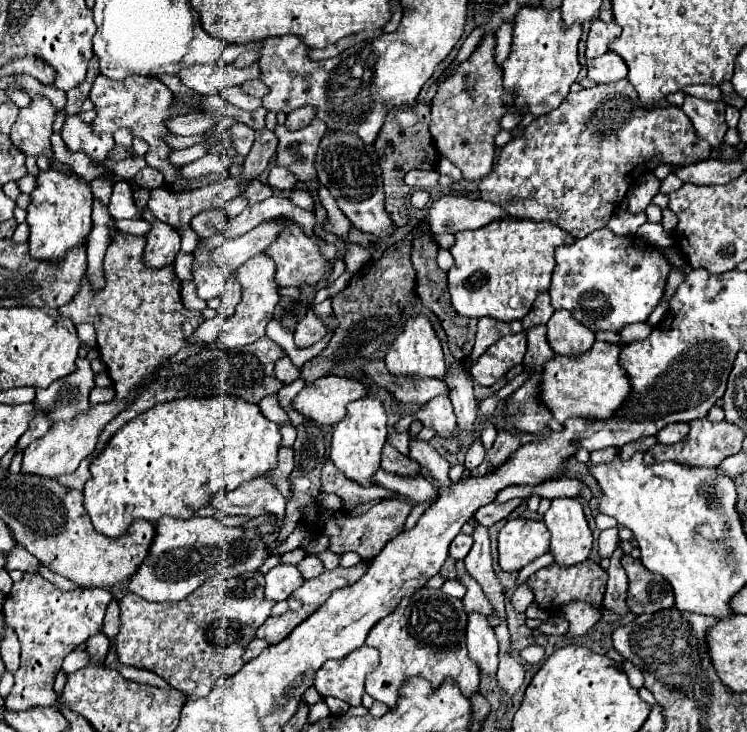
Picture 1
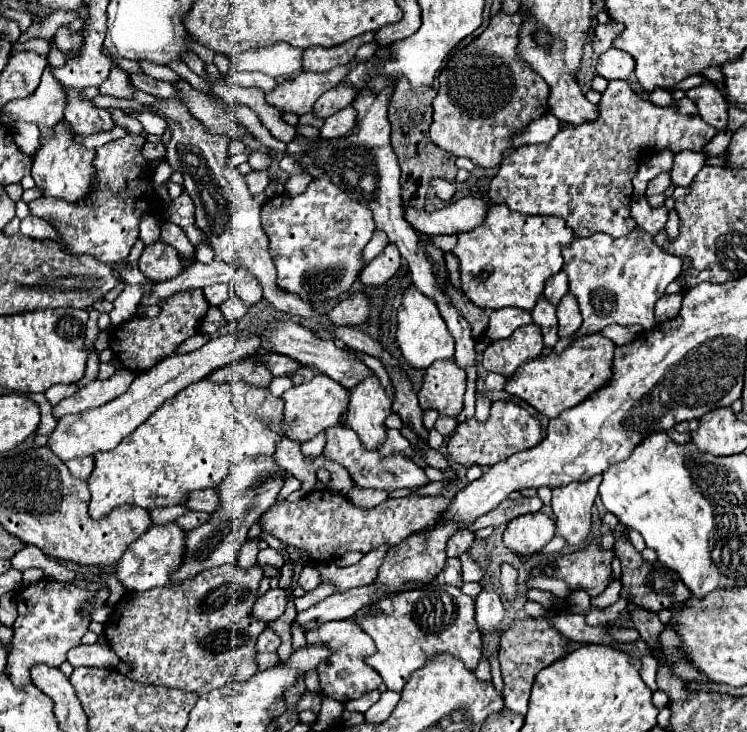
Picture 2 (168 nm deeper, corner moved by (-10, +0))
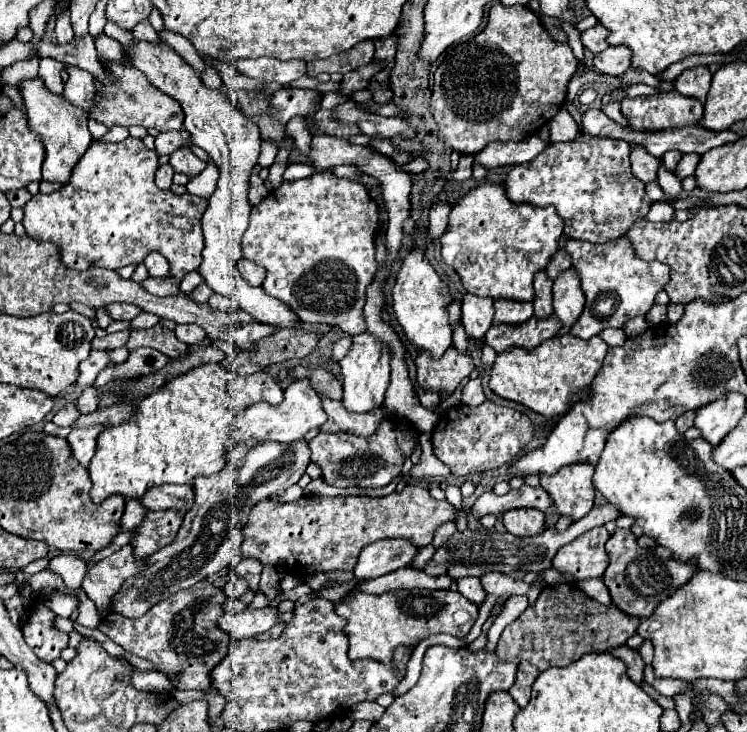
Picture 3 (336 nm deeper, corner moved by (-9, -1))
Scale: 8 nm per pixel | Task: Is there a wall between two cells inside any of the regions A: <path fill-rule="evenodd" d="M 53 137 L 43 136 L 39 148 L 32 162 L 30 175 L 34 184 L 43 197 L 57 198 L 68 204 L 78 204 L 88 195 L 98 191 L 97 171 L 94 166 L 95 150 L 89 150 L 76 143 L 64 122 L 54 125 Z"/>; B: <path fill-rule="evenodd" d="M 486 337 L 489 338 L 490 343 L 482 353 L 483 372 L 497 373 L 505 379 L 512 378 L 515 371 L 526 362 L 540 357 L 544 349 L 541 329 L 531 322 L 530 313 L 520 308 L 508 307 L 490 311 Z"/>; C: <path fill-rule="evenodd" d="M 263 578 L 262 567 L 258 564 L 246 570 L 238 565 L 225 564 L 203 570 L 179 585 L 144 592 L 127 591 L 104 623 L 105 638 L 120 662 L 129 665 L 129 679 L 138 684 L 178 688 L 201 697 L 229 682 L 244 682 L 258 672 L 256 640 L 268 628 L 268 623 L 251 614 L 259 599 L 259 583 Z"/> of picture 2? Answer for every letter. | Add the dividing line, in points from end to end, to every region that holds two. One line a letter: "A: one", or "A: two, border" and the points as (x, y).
A: one
B: two, border (530, 323), (520, 325), (507, 337), (490, 343)
C: one

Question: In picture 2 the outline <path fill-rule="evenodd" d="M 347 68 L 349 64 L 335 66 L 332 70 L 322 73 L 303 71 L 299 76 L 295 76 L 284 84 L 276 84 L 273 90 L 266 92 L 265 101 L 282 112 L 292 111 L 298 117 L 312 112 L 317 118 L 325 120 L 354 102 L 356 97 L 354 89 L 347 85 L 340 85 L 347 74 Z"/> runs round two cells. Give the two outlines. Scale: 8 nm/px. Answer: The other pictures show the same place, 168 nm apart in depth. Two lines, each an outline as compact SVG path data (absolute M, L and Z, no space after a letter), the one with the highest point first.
M349 64L335 66L322 73L303 71L284 84L276 84L273 90L266 92L265 101L282 112L292 111L298 117L308 114L322 94L340 85L347 68Z
M338 85L336 88L325 92L322 96L313 104L312 113L317 118L328 118L332 114L336 114L339 110L346 108L346 106L352 105L356 92L347 85Z

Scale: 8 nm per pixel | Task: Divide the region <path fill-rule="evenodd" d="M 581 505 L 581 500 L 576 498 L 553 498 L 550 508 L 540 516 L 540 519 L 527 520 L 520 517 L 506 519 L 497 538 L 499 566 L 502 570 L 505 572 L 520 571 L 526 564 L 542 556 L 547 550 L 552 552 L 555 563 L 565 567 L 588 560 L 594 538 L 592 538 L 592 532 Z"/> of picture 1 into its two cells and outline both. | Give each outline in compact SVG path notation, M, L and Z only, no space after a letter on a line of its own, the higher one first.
M553 498L550 508L540 516L550 532L554 562L561 566L573 566L590 558L594 538L581 505L576 498Z
M539 518L506 519L497 538L499 566L517 572L550 550L550 532Z

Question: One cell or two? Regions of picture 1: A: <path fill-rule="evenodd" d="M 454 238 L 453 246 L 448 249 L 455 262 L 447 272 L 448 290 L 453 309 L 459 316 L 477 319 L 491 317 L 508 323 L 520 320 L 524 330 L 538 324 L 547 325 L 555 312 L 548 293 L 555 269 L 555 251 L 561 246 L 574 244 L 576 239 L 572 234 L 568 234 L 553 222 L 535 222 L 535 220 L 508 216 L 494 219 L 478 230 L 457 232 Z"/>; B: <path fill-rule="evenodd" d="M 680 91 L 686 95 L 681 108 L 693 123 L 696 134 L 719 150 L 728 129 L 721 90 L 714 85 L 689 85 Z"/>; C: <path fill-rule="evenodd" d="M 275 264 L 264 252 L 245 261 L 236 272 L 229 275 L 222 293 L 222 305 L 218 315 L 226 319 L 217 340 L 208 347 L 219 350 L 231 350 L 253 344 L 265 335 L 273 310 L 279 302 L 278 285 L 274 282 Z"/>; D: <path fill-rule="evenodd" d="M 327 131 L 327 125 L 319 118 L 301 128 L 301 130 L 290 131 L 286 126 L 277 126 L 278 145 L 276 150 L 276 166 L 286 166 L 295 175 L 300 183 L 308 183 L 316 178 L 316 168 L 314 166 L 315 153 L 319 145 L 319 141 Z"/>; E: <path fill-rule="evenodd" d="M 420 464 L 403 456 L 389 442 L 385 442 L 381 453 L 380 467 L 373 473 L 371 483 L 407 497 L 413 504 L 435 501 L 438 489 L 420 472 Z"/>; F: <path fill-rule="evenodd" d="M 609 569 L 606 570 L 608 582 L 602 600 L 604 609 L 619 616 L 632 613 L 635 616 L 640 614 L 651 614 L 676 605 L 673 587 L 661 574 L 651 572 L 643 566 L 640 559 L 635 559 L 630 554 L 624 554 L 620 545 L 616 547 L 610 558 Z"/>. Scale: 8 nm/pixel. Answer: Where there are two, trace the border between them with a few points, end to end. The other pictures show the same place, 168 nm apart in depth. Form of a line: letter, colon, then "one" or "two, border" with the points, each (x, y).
A: two, border (547, 291), (543, 290), (536, 296), (530, 309), (520, 320)
B: two, border (686, 95), (703, 99), (721, 100)
C: two, border (235, 272), (236, 280), (241, 286), (241, 297), (232, 314), (225, 318)
D: one
E: two, border (379, 467), (404, 475), (420, 474)
F: two, border (624, 554), (620, 558), (620, 563), (626, 573), (627, 589), (625, 600), (631, 612)

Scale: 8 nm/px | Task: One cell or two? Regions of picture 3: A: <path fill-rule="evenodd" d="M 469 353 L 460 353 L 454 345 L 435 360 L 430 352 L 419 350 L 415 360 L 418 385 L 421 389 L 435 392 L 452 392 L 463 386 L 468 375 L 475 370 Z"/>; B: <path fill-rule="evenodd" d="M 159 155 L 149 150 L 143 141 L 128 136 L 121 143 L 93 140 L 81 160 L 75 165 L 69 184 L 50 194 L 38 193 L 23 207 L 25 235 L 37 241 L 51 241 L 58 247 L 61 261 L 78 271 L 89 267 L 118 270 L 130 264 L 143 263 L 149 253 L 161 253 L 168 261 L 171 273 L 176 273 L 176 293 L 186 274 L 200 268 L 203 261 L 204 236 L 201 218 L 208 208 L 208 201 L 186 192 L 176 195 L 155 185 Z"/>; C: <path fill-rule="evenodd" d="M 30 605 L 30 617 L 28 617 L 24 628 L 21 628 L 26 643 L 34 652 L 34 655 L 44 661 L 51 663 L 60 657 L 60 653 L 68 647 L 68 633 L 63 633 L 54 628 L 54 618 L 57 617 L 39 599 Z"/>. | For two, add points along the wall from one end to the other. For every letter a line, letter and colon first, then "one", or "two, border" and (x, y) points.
A: one
B: one
C: one

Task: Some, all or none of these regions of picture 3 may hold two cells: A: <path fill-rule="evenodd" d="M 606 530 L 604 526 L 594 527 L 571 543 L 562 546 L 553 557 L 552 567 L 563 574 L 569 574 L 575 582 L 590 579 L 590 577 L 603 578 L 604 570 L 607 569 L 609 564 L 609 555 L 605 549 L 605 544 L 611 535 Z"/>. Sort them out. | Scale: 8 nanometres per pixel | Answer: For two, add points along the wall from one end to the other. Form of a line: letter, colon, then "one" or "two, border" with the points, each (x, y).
A: one

